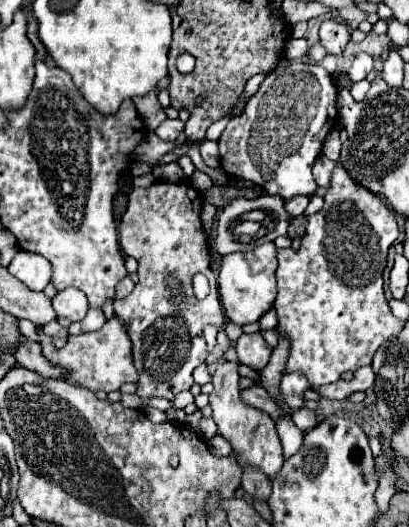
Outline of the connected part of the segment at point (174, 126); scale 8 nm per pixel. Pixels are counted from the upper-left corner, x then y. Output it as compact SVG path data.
M165 119L153 133L163 139L163 141L175 141L179 137L179 133L183 131L183 123L179 119Z

